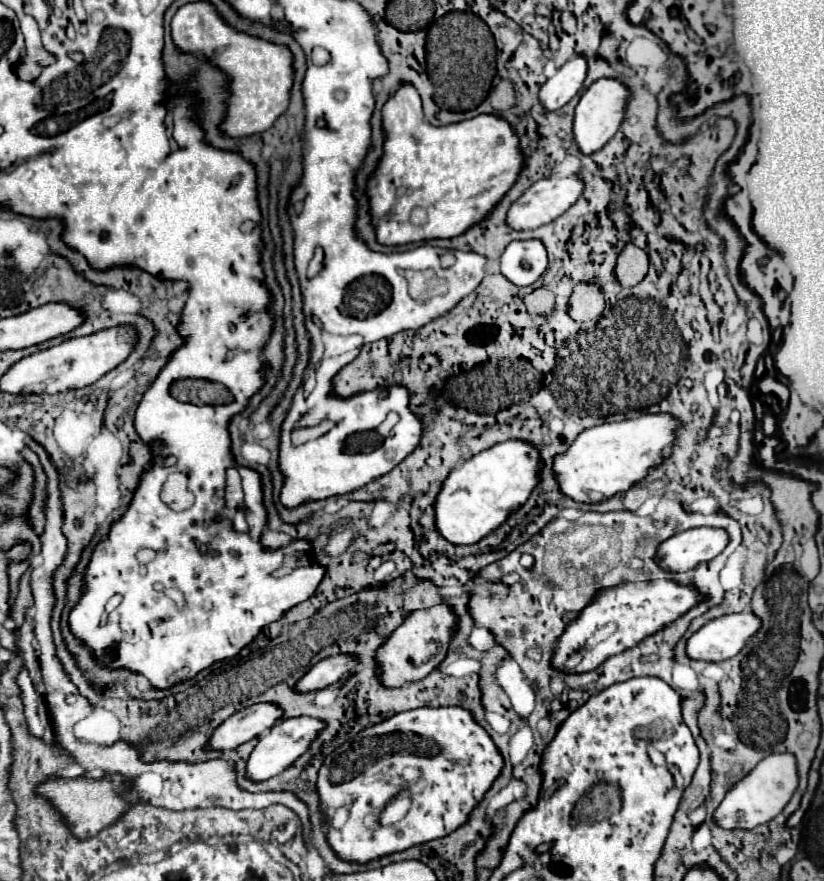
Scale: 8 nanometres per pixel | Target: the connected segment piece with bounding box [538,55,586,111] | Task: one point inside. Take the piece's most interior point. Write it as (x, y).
(556, 92)

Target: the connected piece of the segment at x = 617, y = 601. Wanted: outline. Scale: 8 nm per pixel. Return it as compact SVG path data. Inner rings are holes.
M656 579L656 581L642 581L642 583L624 583L608 589L600 589L590 605L582 609L582 613L566 625L562 637L558 637L554 645L554 657L550 659L550 665L562 673L586 673L594 671L600 663L604 663L608 657L622 653L626 649L632 649L648 635L660 631L680 615L684 615L690 607L694 607L698 601L702 601L702 595L694 587L678 585L670 579ZM606 625L616 625L614 633L608 635L608 639L600 641L596 647L588 649L588 639L594 635L596 629L602 629ZM580 653L582 657L576 661L576 665L568 665L570 657Z

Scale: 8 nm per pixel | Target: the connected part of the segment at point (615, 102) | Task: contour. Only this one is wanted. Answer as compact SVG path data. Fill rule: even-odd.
M600 79L594 81L580 97L574 113L574 141L580 153L590 155L602 149L618 131L624 119L624 107L628 101L628 89L618 79Z

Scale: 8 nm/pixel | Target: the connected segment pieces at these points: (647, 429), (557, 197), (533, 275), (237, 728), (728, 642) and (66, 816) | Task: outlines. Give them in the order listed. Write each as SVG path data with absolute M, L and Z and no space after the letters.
M658 413L658 415L642 415L636 419L626 419L626 421L618 421L618 423L604 423L598 427L590 427L586 431L582 431L576 441L566 449L566 453L560 453L554 457L552 463L552 471L554 477L558 481L558 489L562 489L562 493L578 503L600 503L620 491L630 489L630 485L634 485L636 481L640 481L650 467L656 467L662 463L662 459L670 453L670 447L676 439L676 429L678 429L678 421L668 415L668 413Z
M564 177L564 179L540 179L534 185L530 185L508 209L506 215L506 225L510 225L510 229L516 231L526 231L526 229L536 229L540 225L546 225L550 221L554 221L556 217L560 217L566 209L570 209L570 205L576 203L576 199L580 197L584 189L584 183L578 177Z
M538 239L512 241L500 257L502 275L518 287L536 283L538 277L546 271L546 265L546 249Z
M258 703L246 709L240 709L238 713L234 713L214 729L204 749L232 751L238 745L250 741L252 737L264 735L272 725L280 721L280 717L282 717L282 709L272 703Z
M750 611L712 619L686 641L686 655L696 661L730 659L758 629L760 619Z
M84 775L80 779L44 779L36 785L36 795L44 797L62 817L62 821L70 827L70 833L78 839L90 839L104 827L112 825L126 809L128 803L124 799L124 781L118 775L112 775L112 779L106 777L90 777Z

